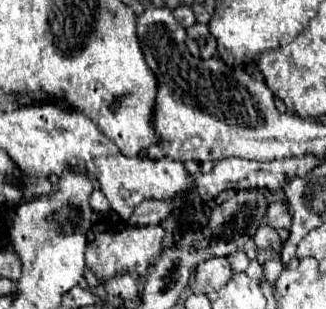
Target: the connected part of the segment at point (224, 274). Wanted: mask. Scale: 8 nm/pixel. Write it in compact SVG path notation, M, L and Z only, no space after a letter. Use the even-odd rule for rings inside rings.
M209 258L201 262L201 270L197 272L199 280L193 284L193 292L209 292L209 290L219 290L223 284L227 284L233 276L229 268L227 258ZM229 278L229 280L227 280ZM197 286L197 288L195 288Z

